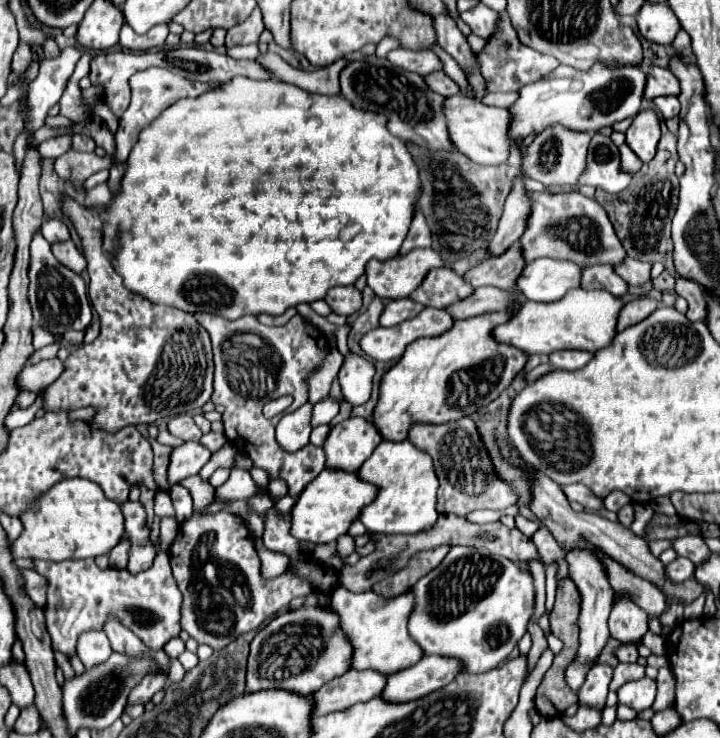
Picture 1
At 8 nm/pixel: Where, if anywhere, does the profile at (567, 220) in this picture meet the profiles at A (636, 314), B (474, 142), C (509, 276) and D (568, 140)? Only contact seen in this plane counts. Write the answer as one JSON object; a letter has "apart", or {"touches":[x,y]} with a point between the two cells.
{"A":"apart","B":"apart","C":{"touches":[521,252]},"D":{"touches":[553,195]}}

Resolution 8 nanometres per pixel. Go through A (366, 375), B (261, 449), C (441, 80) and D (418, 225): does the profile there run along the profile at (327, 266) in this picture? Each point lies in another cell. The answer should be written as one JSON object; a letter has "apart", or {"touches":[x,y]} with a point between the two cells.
{"A":"apart","B":{"touches":[222,317]},"C":"apart","D":{"touches":[407,228]}}

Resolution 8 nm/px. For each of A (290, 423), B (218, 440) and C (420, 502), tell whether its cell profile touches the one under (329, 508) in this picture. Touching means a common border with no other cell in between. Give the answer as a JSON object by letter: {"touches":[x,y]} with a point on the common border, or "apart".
{"A":"apart","B":"apart","C":{"touches":[372,484]}}

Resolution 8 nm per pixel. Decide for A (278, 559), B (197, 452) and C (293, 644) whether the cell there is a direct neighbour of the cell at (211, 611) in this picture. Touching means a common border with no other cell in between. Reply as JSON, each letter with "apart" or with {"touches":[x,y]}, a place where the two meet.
{"A":{"touches":[261,563]},"B":{"touches":[188,477]},"C":{"touches":[272,617]}}

